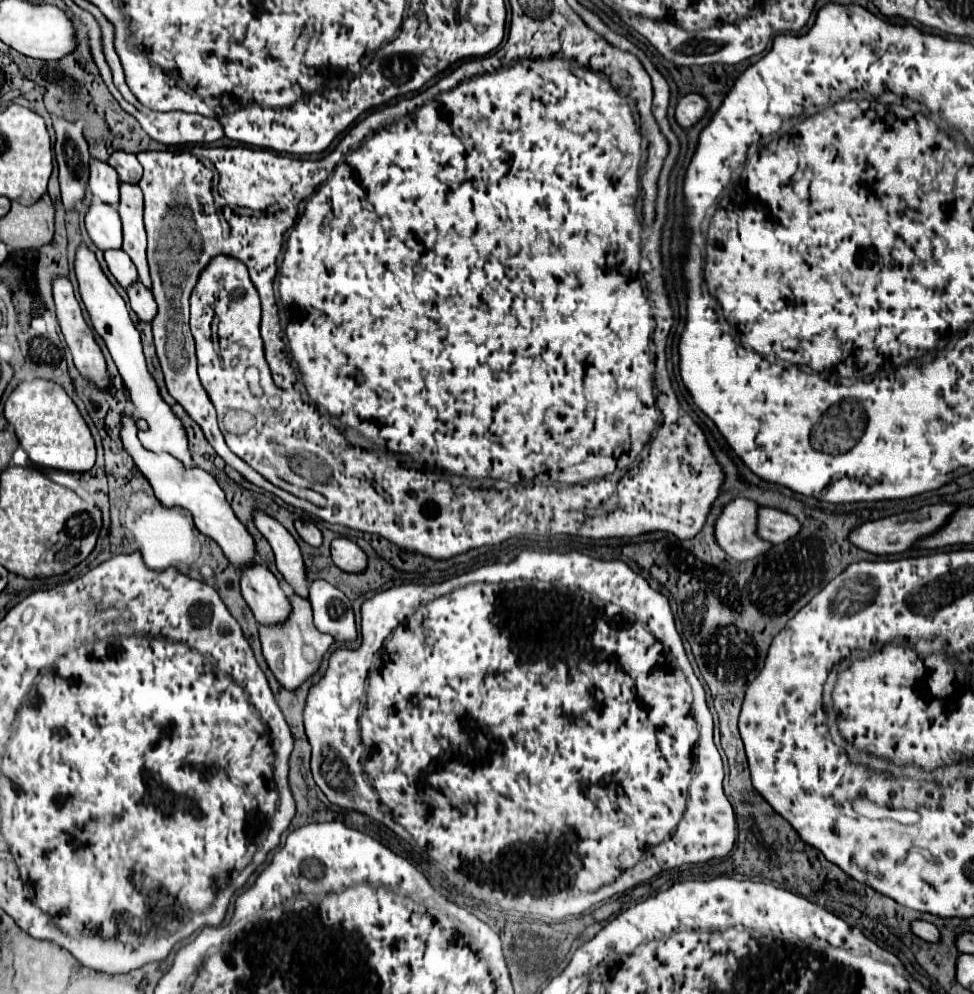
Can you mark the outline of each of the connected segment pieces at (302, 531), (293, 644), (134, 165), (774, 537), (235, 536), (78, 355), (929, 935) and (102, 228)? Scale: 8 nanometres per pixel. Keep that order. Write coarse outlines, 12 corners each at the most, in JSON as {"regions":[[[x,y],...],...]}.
{"regions":[[[294,522],[300,538],[310,546],[322,544],[322,534],[312,522]],[[290,596],[280,626],[258,626],[284,688],[314,674],[334,638],[312,624],[308,598]],[[116,150],[108,164],[122,182],[138,182],[142,166],[134,154]],[[758,508],[756,532],[772,544],[796,536],[800,524],[776,508]],[[120,418],[120,440],[162,506],[180,506],[242,568],[254,540],[212,474],[146,450],[144,422]],[[52,276],[56,316],[78,372],[106,388],[104,356],[72,284]],[[924,920],[910,924],[918,938],[938,942],[938,928]],[[98,198],[86,212],[86,230],[100,250],[122,246],[116,206]]]}

